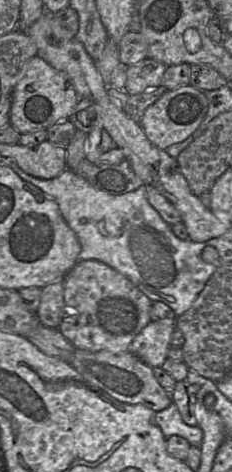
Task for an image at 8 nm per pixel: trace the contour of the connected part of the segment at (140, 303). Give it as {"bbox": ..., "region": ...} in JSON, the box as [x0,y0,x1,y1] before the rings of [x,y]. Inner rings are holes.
{"bbox":[58,261,152,352],"region":[[[77,261],[63,284],[64,312],[58,329],[77,349],[128,352],[134,338],[151,321],[152,301],[127,277],[100,261]]]}

